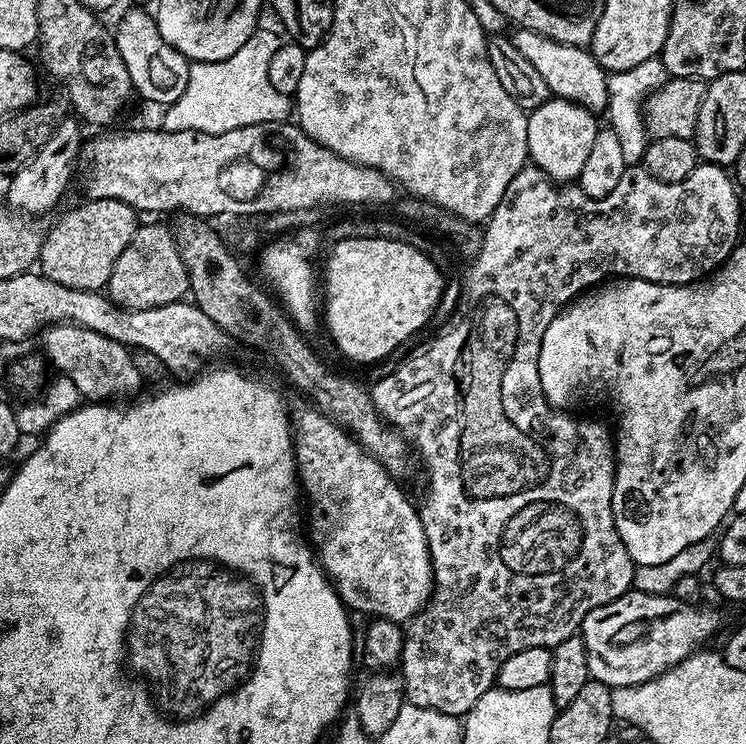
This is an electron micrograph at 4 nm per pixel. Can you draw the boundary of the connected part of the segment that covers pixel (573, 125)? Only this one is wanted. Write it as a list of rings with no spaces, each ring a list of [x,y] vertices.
[[[550,98],[528,113],[528,155],[531,163],[554,181],[579,181],[582,166],[590,154],[590,146],[594,146],[598,131],[596,120],[597,117],[581,104]]]

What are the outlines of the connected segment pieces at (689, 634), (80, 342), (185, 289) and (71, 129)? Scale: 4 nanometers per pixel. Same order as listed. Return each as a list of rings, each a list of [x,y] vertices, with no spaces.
[[[629,590],[624,593],[623,596],[614,598],[614,602],[606,602],[602,606],[598,606],[594,610],[590,610],[584,615],[584,621],[580,623],[578,629],[578,635],[584,639],[584,645],[586,646],[586,662],[588,663],[588,675],[591,679],[602,682],[607,688],[621,688],[622,686],[638,686],[642,682],[647,680],[653,680],[658,674],[662,674],[667,668],[674,667],[675,664],[680,664],[684,661],[691,652],[697,651],[716,631],[720,628],[720,616],[721,613],[714,608],[700,607],[695,603],[688,603],[686,601],[677,600],[672,594],[667,595],[655,595],[652,593],[639,592],[635,590]]]
[[[63,323],[44,328],[43,355],[61,376],[67,376],[74,386],[78,386],[81,397],[88,402],[120,402],[132,398],[142,386],[137,367],[131,361],[132,353],[127,347],[101,333],[86,329],[82,325]]]
[[[144,224],[137,227],[134,238],[114,262],[110,281],[110,296],[117,305],[137,308],[166,306],[189,295],[188,270],[180,257],[180,247],[172,236],[172,229],[165,224]]]
[[[65,118],[61,120],[58,130],[54,130],[54,134],[50,138],[50,142],[46,142],[46,146],[42,146],[42,150],[36,155],[30,163],[22,170],[18,170],[7,181],[8,184],[8,200],[15,211],[21,214],[32,214],[28,212],[48,212],[60,199],[64,196],[64,191],[68,188],[68,183],[72,180],[72,168],[74,172],[74,162],[79,161],[80,149],[82,147],[82,139],[80,140],[81,121],[76,118]]]

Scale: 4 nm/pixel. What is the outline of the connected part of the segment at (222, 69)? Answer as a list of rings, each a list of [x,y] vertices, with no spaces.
[[[257,30],[236,53],[224,61],[193,63],[188,69],[186,90],[182,98],[163,109],[163,131],[198,130],[225,132],[255,124],[278,124],[290,116],[290,100],[285,93],[274,90],[270,82],[270,58],[282,43],[272,32]]]

